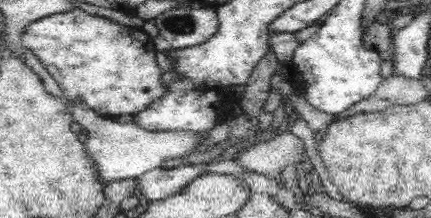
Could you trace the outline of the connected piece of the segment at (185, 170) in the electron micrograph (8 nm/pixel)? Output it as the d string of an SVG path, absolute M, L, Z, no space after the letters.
M181 165L170 169L158 167L141 174L138 180L143 202L161 201L180 194L190 180L205 171L202 169L203 165Z

